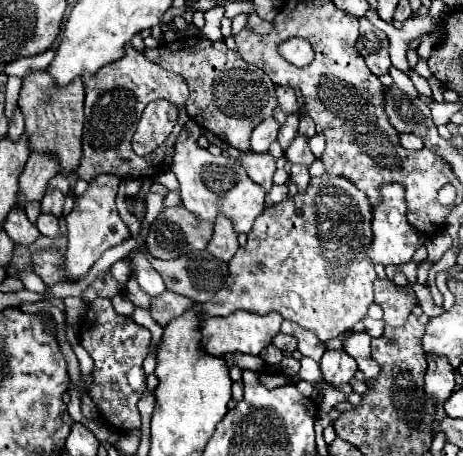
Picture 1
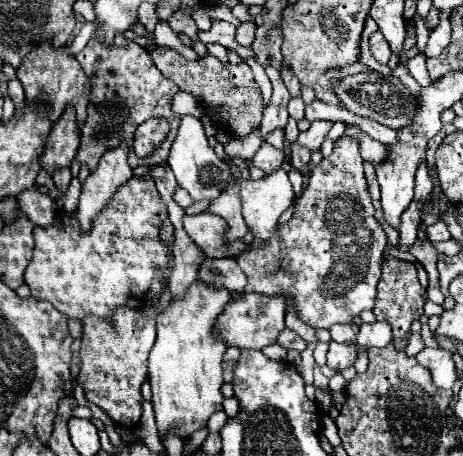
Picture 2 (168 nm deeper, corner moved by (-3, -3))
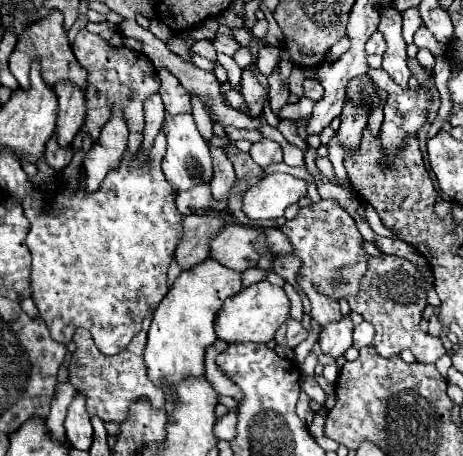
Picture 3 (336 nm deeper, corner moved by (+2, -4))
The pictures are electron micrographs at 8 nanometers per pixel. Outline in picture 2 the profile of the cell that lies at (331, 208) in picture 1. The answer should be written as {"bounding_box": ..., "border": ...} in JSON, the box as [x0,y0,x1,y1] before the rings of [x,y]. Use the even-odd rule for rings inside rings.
{"bounding_box":[237,136,387,328],"border":[[[343,136],[335,142],[333,154],[329,158],[323,158],[311,170],[311,178],[307,188],[303,190],[303,196],[295,200],[293,218],[277,226],[269,242],[255,238],[251,250],[237,258],[241,270],[245,270],[249,280],[243,292],[259,292],[267,296],[291,294],[295,298],[299,318],[311,328],[331,328],[333,324],[351,322],[353,316],[361,314],[363,310],[373,310],[375,288],[381,276],[383,250],[387,244],[387,236],[373,214],[375,210],[363,174],[359,142],[351,136]]]}

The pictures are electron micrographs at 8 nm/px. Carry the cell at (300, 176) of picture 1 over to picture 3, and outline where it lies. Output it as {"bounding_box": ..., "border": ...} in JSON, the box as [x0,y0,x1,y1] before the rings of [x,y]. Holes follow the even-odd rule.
{"bounding_box":[278,119,308,151],"border":[[[282,119],[280,125],[278,125],[278,131],[284,135],[284,139],[286,139],[290,145],[296,145],[296,147],[302,149],[302,151],[308,149],[306,139],[302,139],[302,137],[296,133],[296,123],[294,123],[294,121],[290,121],[290,119]]]}

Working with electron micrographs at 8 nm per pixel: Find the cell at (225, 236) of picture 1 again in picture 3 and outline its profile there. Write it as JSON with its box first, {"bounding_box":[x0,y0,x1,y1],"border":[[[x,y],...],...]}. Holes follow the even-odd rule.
{"bounding_box":[210,149,236,201],"border":[[[210,149],[210,153],[212,153],[212,163],[214,163],[214,177],[210,181],[212,195],[216,201],[228,201],[230,191],[236,183],[234,167],[230,159],[226,157],[224,149]]]}

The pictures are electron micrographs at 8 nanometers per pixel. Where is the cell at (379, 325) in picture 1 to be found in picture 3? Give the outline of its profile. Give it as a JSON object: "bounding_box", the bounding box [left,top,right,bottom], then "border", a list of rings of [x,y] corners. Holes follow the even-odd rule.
{"bounding_box":[354,321,376,349],"border":[[[362,321],[360,325],[356,325],[356,327],[354,327],[354,347],[356,347],[356,349],[370,347],[370,345],[372,345],[374,335],[376,335],[376,329],[372,327],[372,323]]]}

